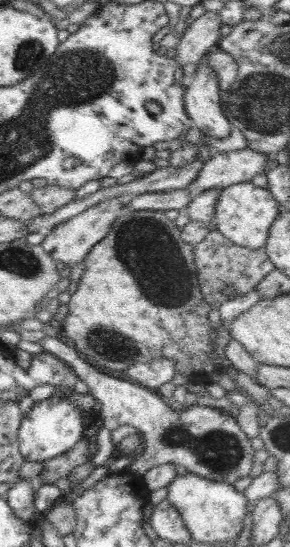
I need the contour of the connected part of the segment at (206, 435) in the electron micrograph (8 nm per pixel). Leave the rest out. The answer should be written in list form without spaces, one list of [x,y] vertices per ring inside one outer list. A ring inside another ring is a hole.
[[[43,337],[38,343],[45,353],[52,354],[66,362],[71,370],[88,386],[88,392],[101,403],[102,426],[115,430],[123,425],[136,428],[143,439],[139,455],[130,464],[129,471],[135,476],[144,475],[150,468],[163,464],[179,464],[189,473],[233,484],[240,478],[250,476],[254,449],[250,438],[241,430],[237,420],[230,413],[222,413],[201,405],[187,408],[173,408],[161,396],[151,393],[135,382],[107,375],[89,364],[77,349],[56,338]]]

